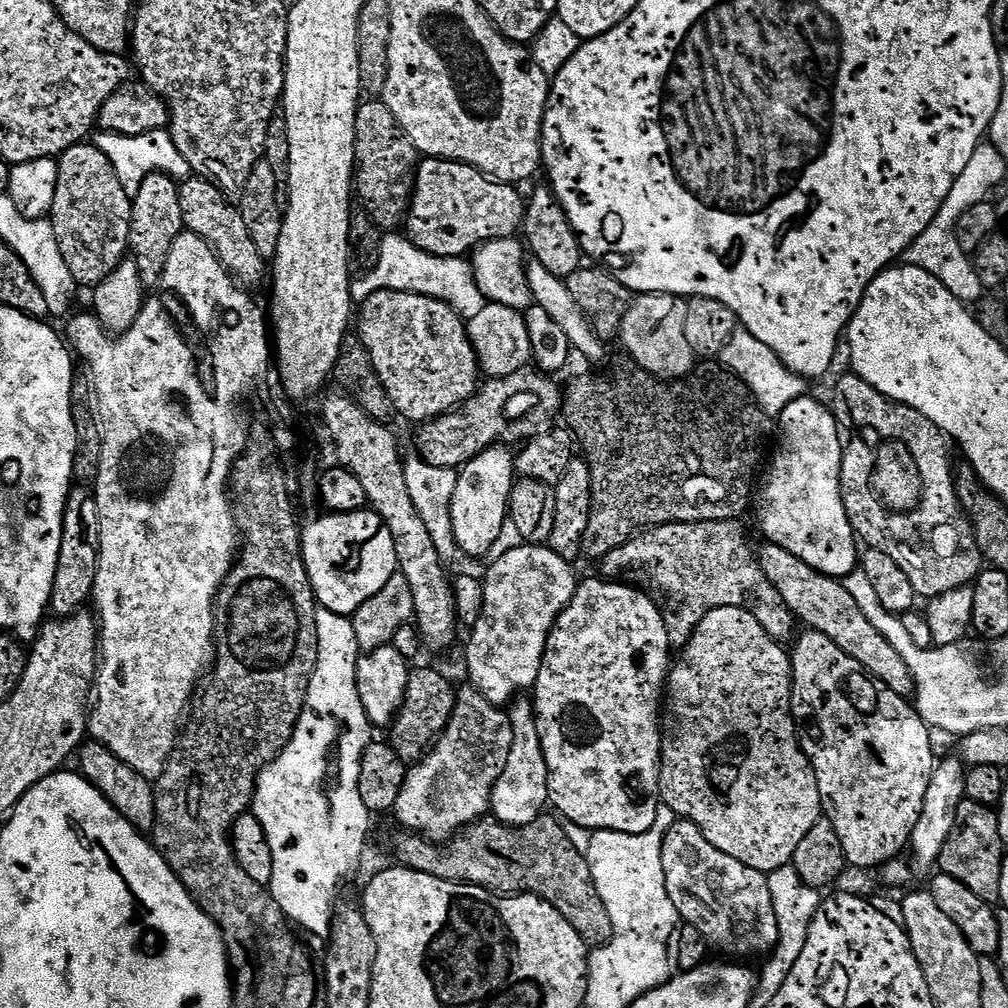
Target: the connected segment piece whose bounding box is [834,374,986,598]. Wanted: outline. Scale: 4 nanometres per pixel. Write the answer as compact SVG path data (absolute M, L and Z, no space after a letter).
M855 374L847 375L842 377L836 384L836 404L834 403L834 408L840 414L848 411L848 424L846 420L846 436L848 441L844 454L844 469L840 475L840 486L844 489L846 514L850 518L852 528L856 531L857 537L863 543L865 540L865 545L868 548L877 548L878 550L882 550L882 554L894 558L894 562L898 562L902 566L902 570L910 578L910 586L914 586L917 597L931 598L944 595L948 591L969 587L975 581L976 577L980 575L986 561L980 552L972 524L968 521L968 516L965 514L963 506L960 505L960 499L956 497L956 477L954 475L954 467L952 468L953 445L950 443L948 437L944 435L944 431L938 426L934 426L934 422L930 422L930 418L926 418L918 410L914 410L905 404L899 404L896 400L886 398L881 392L874 390L874 386L870 386L860 376Z

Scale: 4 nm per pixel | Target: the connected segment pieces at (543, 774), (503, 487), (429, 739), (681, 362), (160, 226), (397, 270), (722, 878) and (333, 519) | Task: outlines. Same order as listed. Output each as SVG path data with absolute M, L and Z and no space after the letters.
M517 698L507 709L508 721L514 732L510 758L506 758L506 770L498 778L492 791L491 815L501 824L512 828L534 822L549 807L548 767L546 754L542 754L542 738L538 734L536 710L531 699Z
M493 446L488 448L478 458L474 458L463 468L459 469L460 477L458 486L454 488L454 498L452 499L452 525L454 526L454 538L456 539L457 549L468 556L487 557L494 542L497 542L498 536L502 532L502 526L508 521L508 503L512 493L512 485L517 479L516 461L513 453L507 452L507 447Z
M413 667L409 671L404 701L390 725L392 749L404 764L418 764L432 751L432 745L439 740L454 714L456 693L457 689L452 688L451 682L436 668Z
M665 292L640 294L633 299L626 310L626 318L622 318L618 340L632 355L631 363L635 367L644 368L651 376L669 382L692 375L698 357L690 350L690 341L686 338L687 305L685 297Z
M164 172L150 174L138 186L136 196L132 197L132 221L128 239L131 259L136 261L145 289L152 290L159 285L166 258L170 258L170 246L174 246L174 238L178 238L182 231L185 231L185 227L182 222L180 184Z
M404 234L385 235L380 241L378 266L367 269L361 276L364 276L361 280L356 278L352 282L352 298L356 302L362 302L370 298L370 294L382 290L416 292L420 296L429 296L446 302L465 322L474 319L488 303L478 289L471 263L467 259L459 256L431 256Z
M677 819L664 835L662 842L662 870L666 874L666 882L673 893L685 892L693 896L700 904L705 904L712 912L683 913L683 923L694 926L709 945L721 948L728 958L744 958L740 956L767 957L779 940L777 915L774 914L774 902L771 900L768 877L758 870L750 870L750 866L742 866L738 858L730 858L730 854L722 854L718 846L710 846L689 820Z
M361 510L359 512L337 512L324 514L321 520L312 520L305 523L300 537L300 550L304 557L304 565L308 571L308 580L316 591L316 602L319 607L330 610L339 616L351 618L390 578L397 575L398 565L396 551L394 550L394 538L382 522L382 518L374 511Z

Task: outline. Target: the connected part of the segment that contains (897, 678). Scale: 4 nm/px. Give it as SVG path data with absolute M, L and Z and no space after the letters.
M765 543L763 547L758 552L762 570L782 594L793 617L811 631L826 634L826 638L830 638L834 646L853 656L871 676L890 686L890 690L902 697L911 697L914 687L906 662L895 652L894 646L890 646L890 642L870 624L866 615L862 614L861 607L854 602L853 595L844 583L835 576L815 572L813 568L806 566L806 562L802 562L802 558L794 558L794 554L782 550L782 546Z

